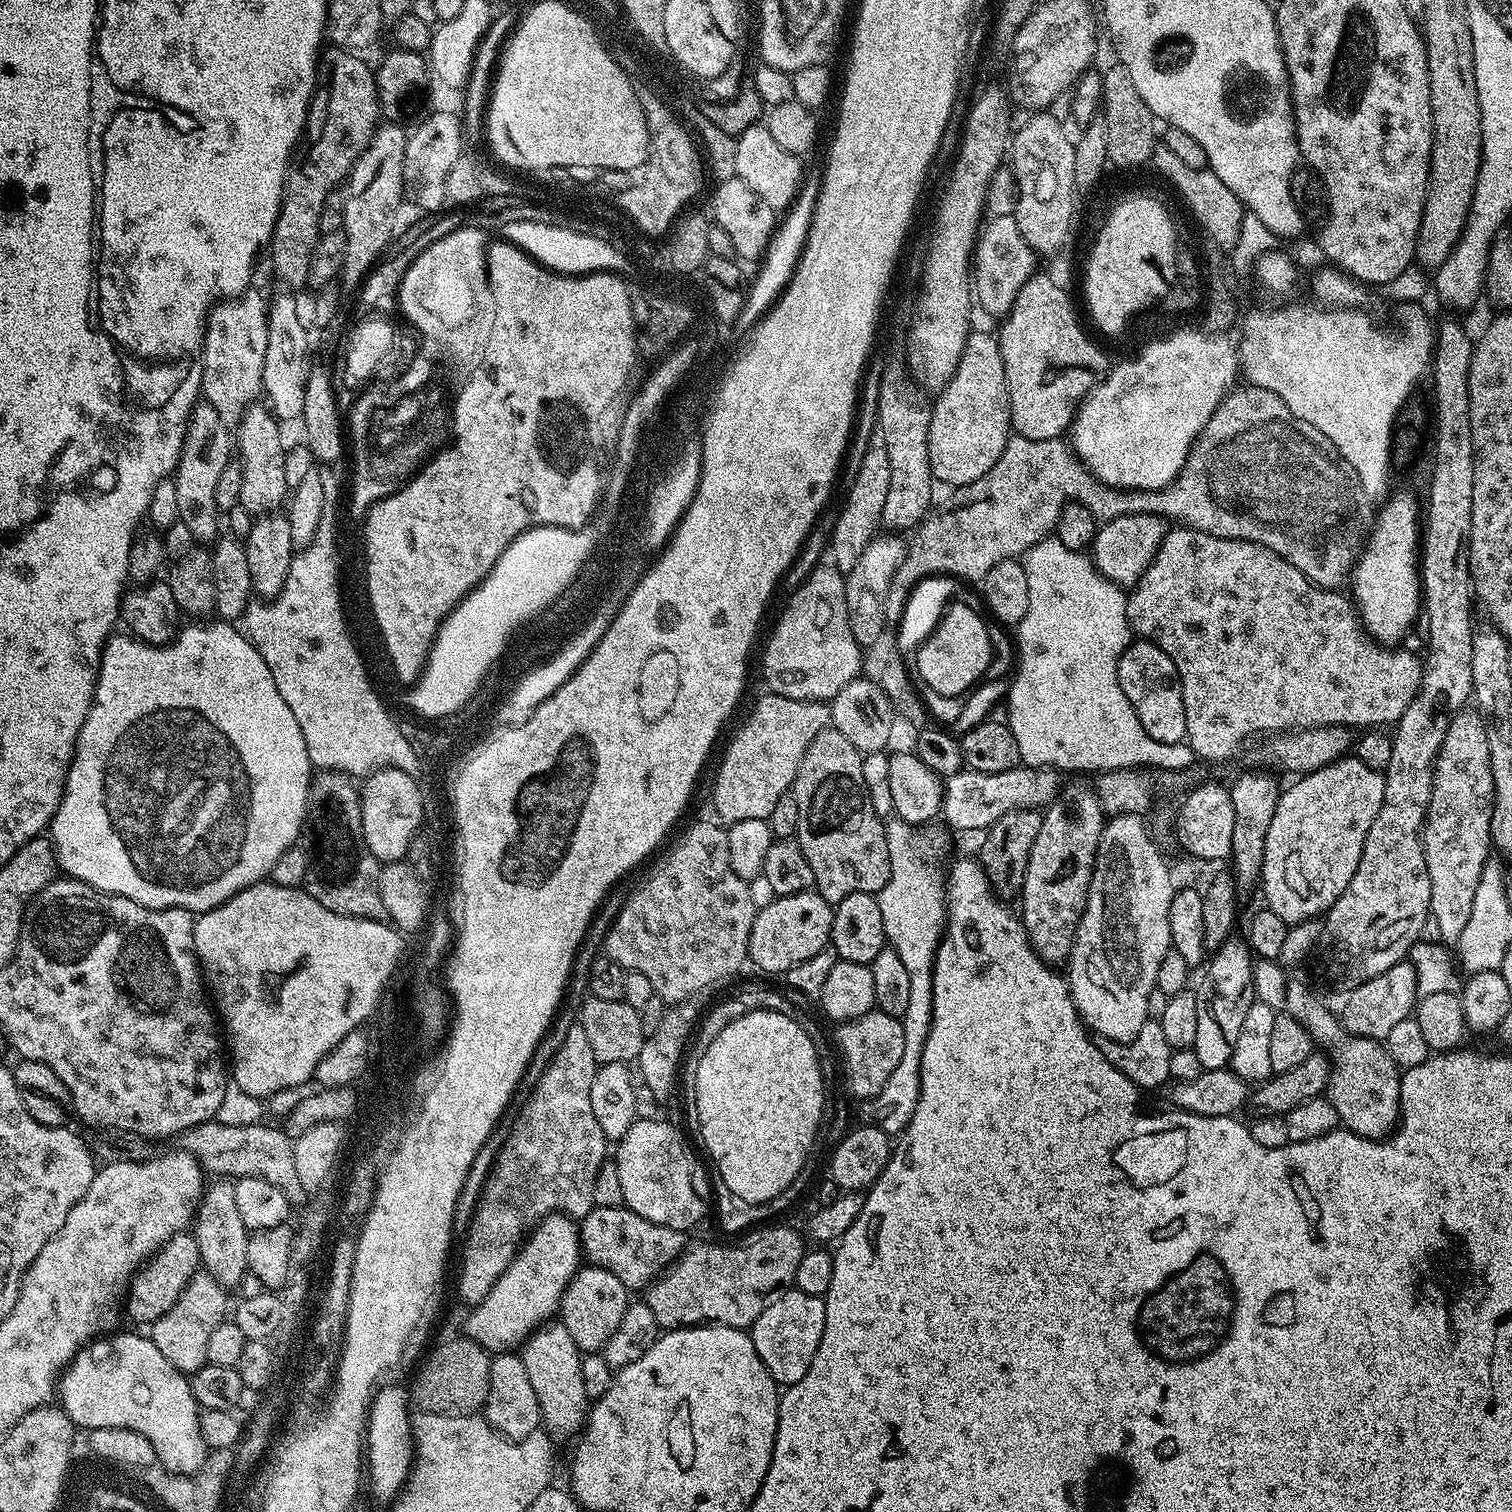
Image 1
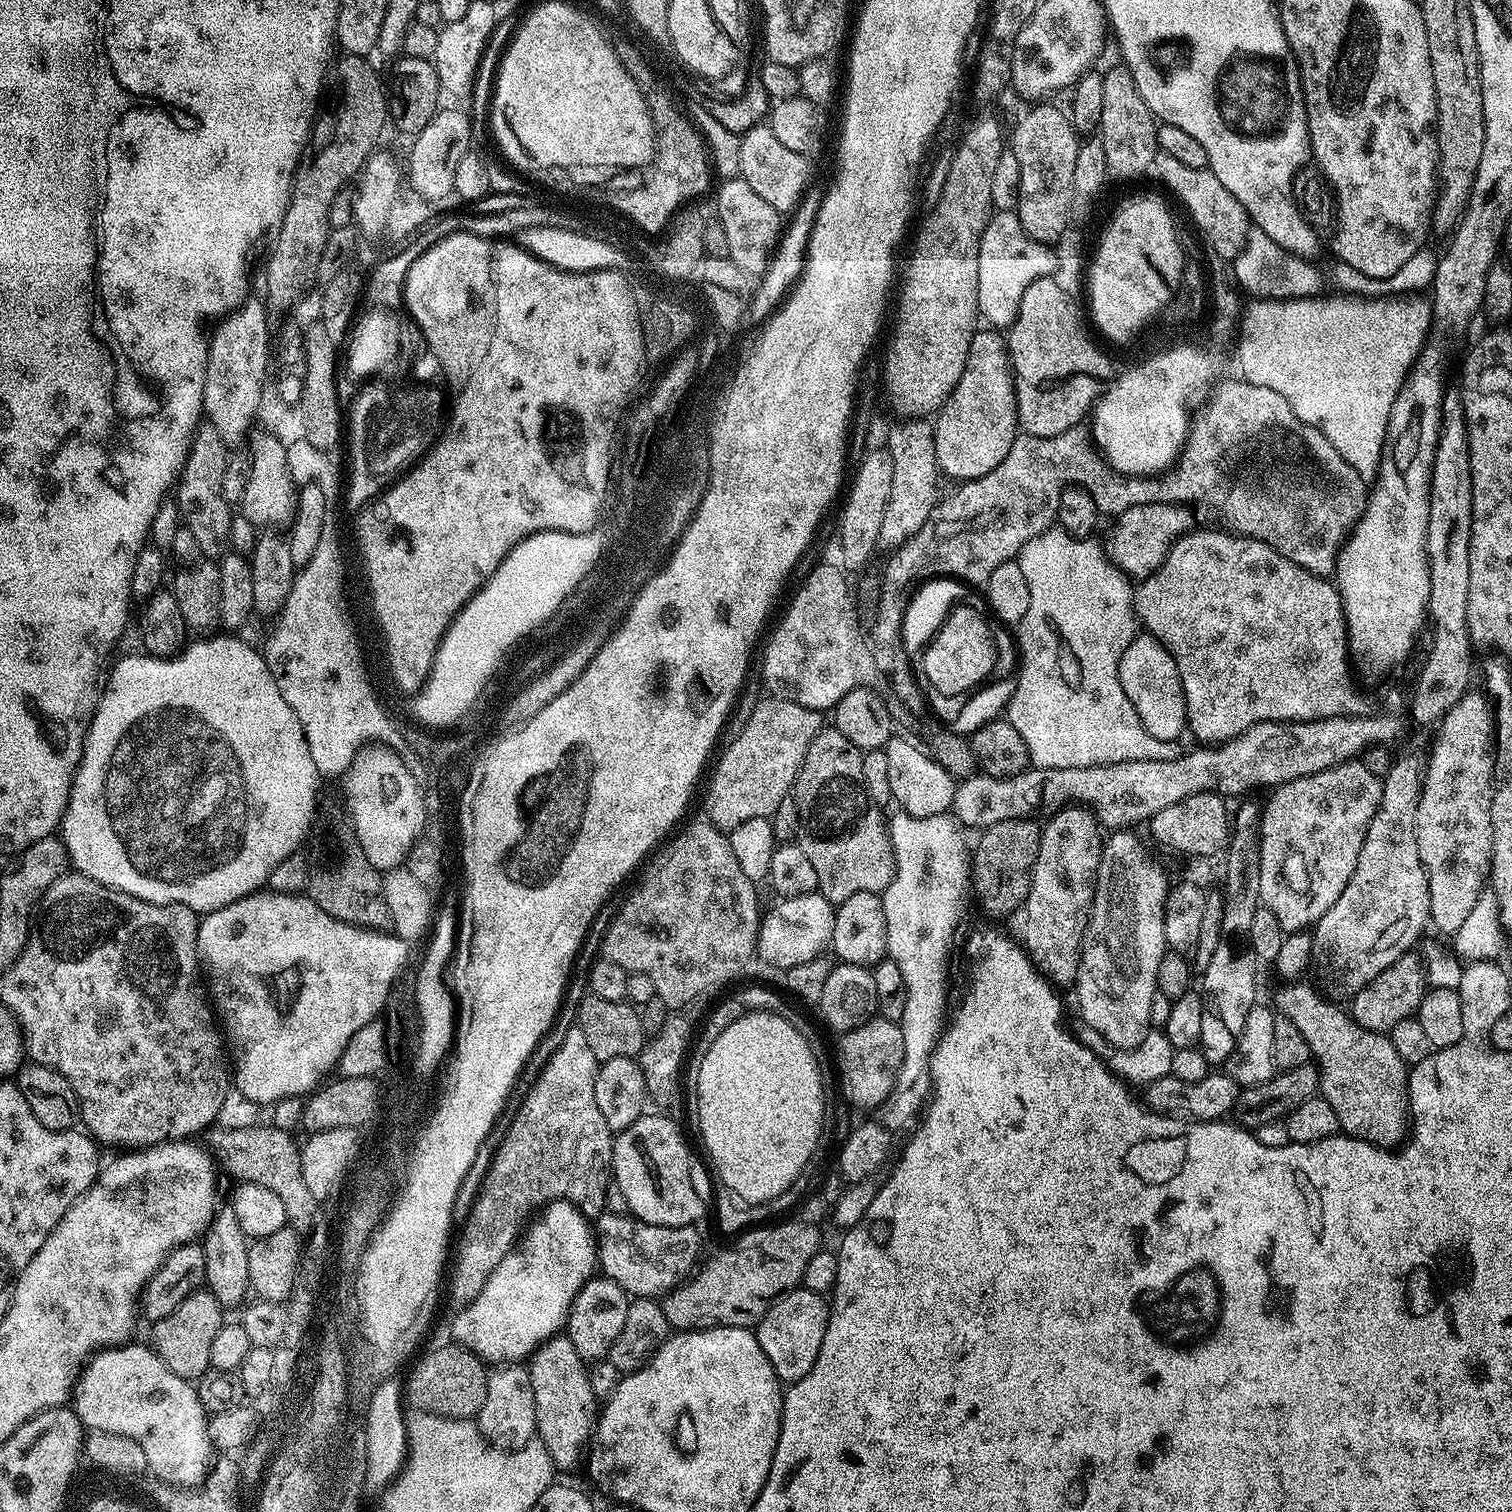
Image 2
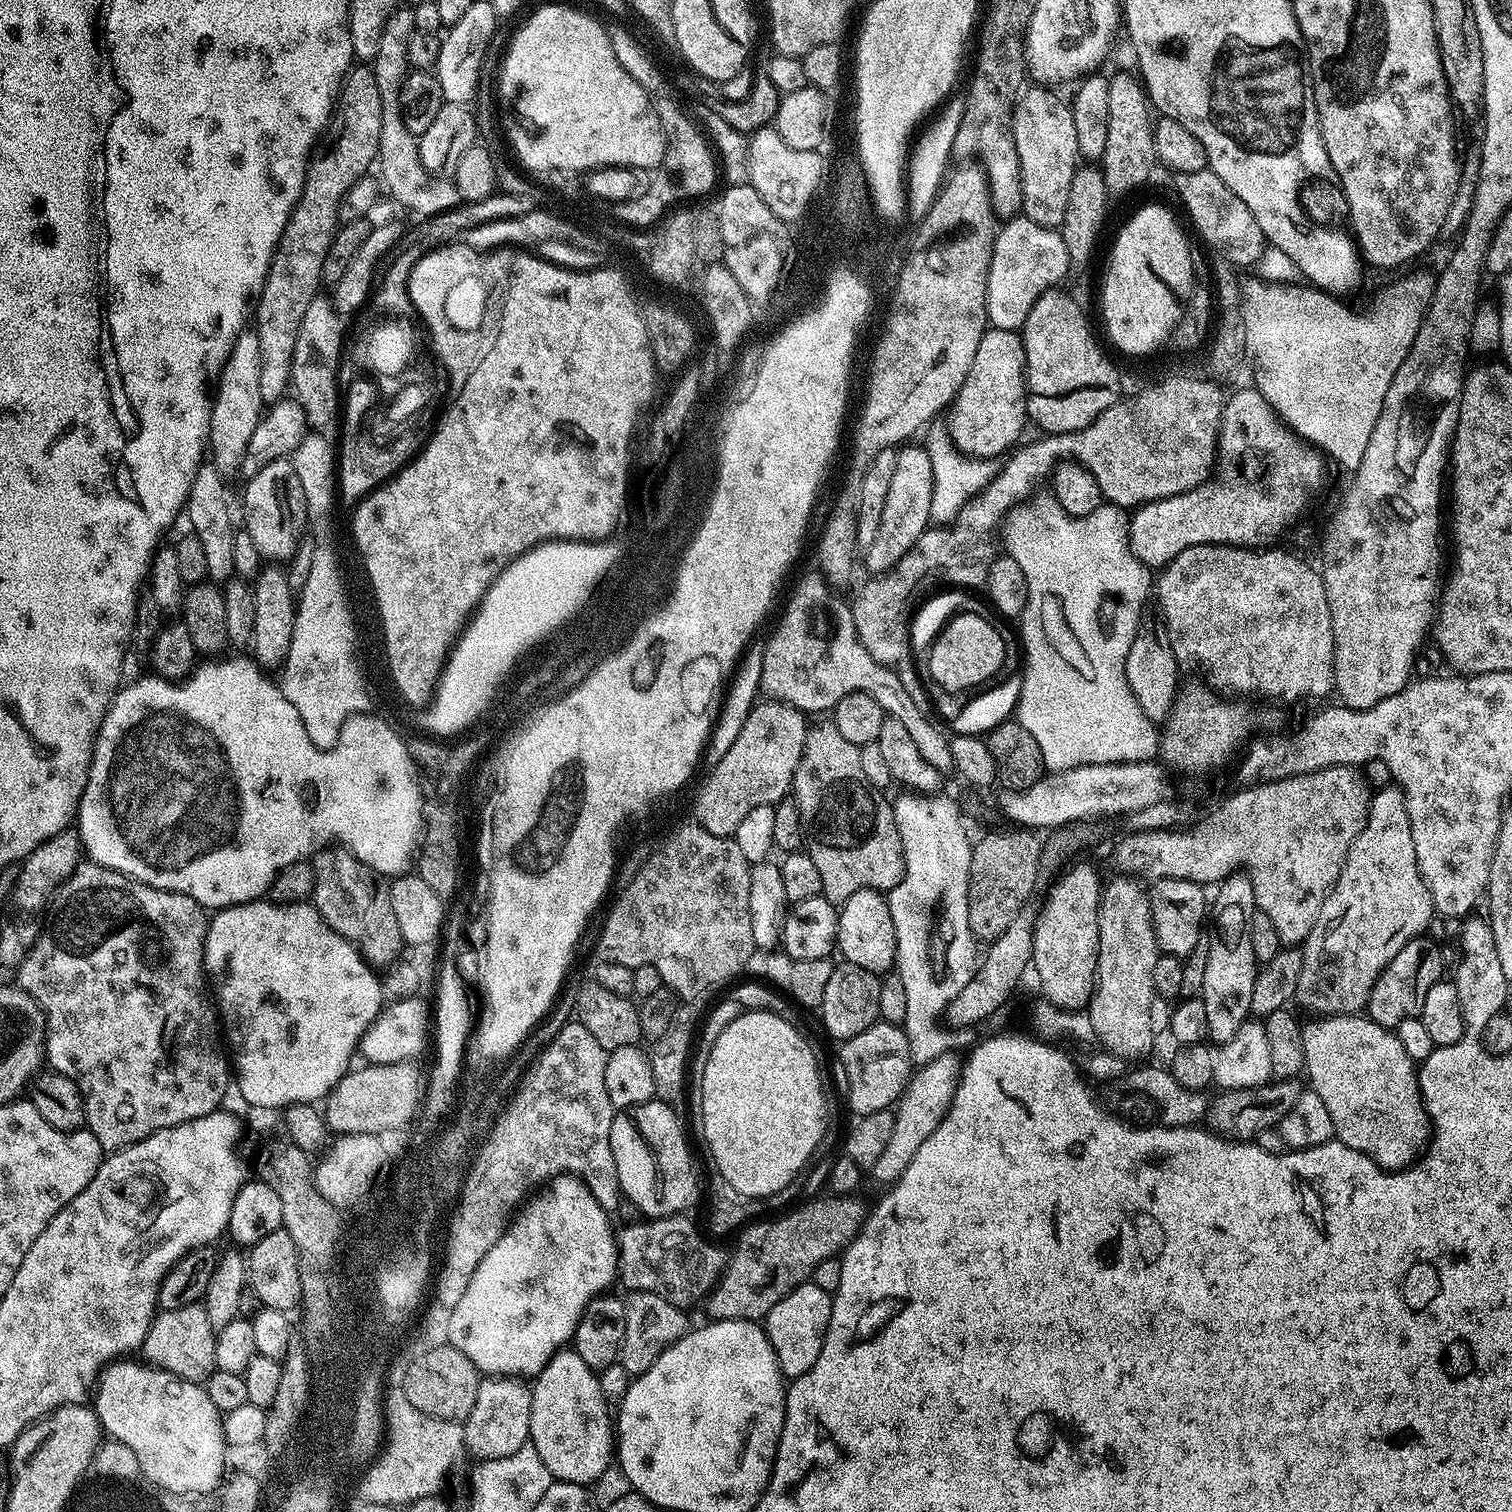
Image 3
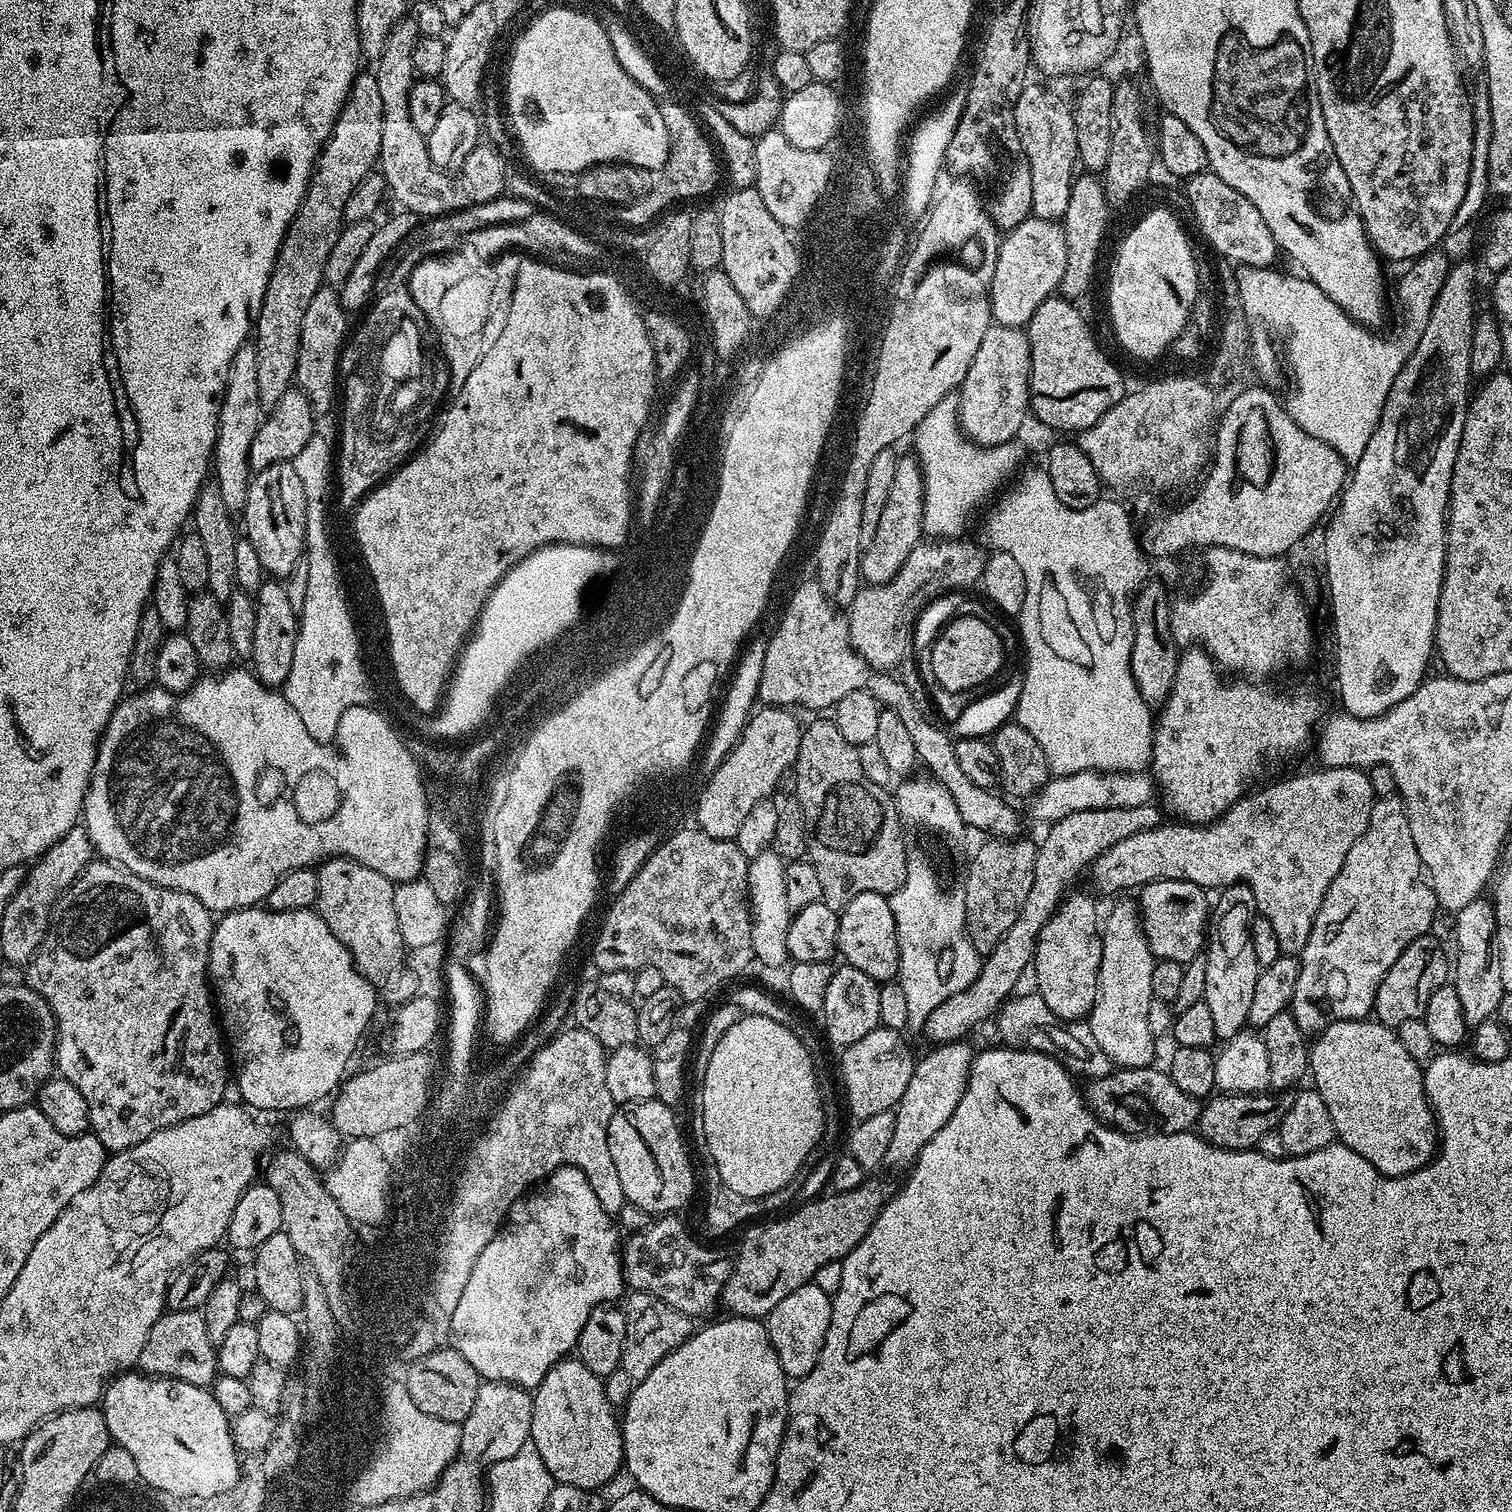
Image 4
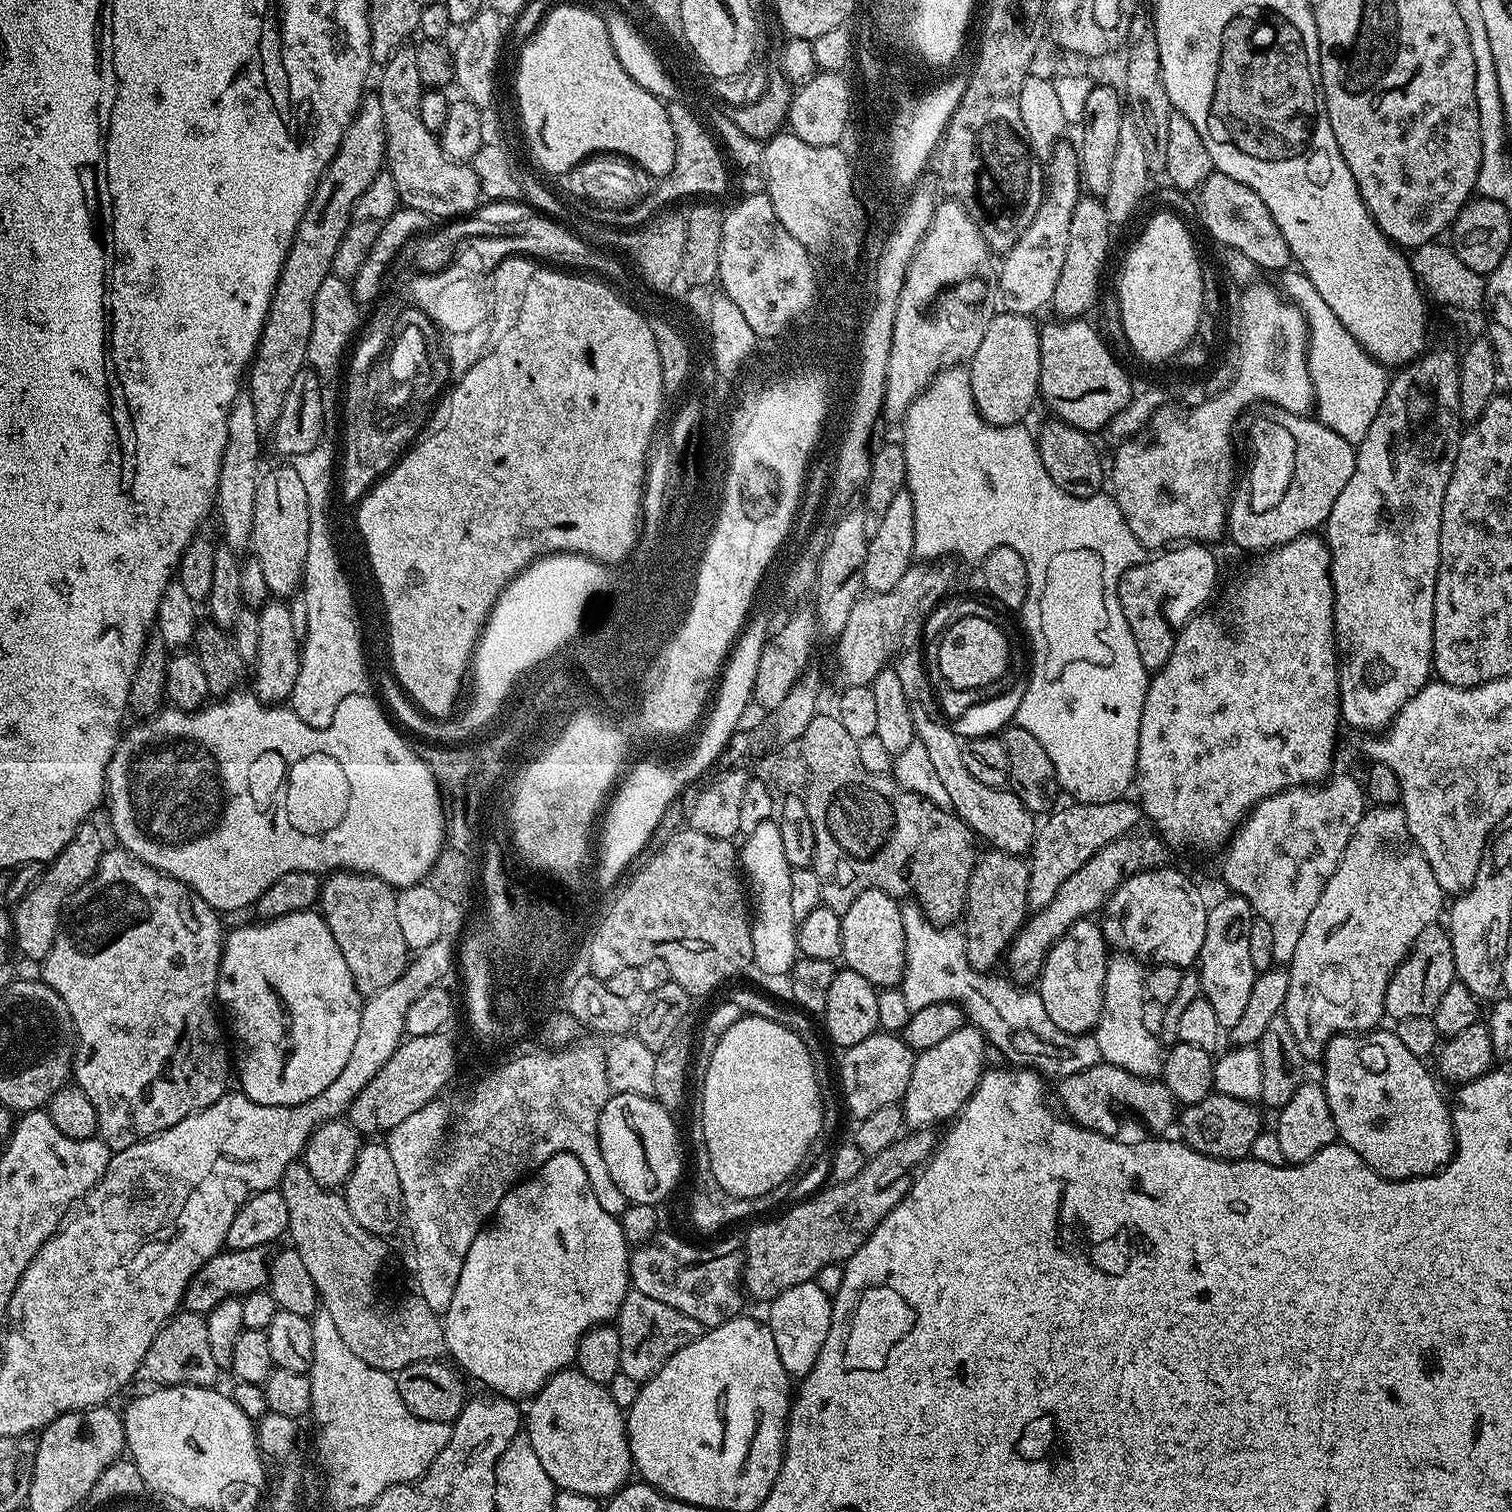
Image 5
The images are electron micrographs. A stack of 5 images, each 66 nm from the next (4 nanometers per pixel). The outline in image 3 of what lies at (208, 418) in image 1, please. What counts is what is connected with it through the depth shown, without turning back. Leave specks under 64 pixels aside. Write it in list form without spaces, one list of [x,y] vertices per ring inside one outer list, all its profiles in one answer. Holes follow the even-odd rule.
[[[210,462],[201,463],[194,474],[186,505],[186,517],[192,523],[191,535],[202,542],[206,554],[207,579],[212,582],[227,582],[234,576],[234,534],[237,529],[232,525],[232,512],[228,509],[228,492],[224,489],[225,473]]]

